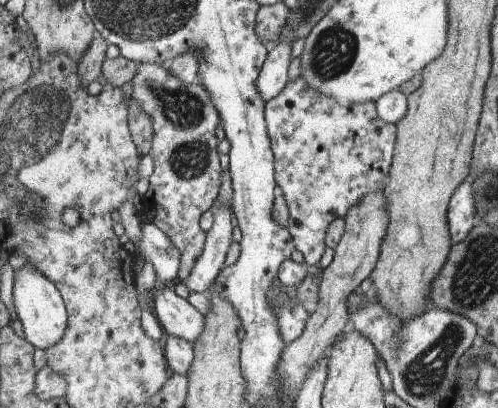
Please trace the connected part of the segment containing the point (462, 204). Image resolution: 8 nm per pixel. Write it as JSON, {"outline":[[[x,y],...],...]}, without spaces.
{"outline":[[[464,179],[464,185],[456,189],[456,197],[452,197],[452,205],[448,205],[448,230],[451,243],[459,243],[476,223],[474,208],[474,189],[472,179]]]}

